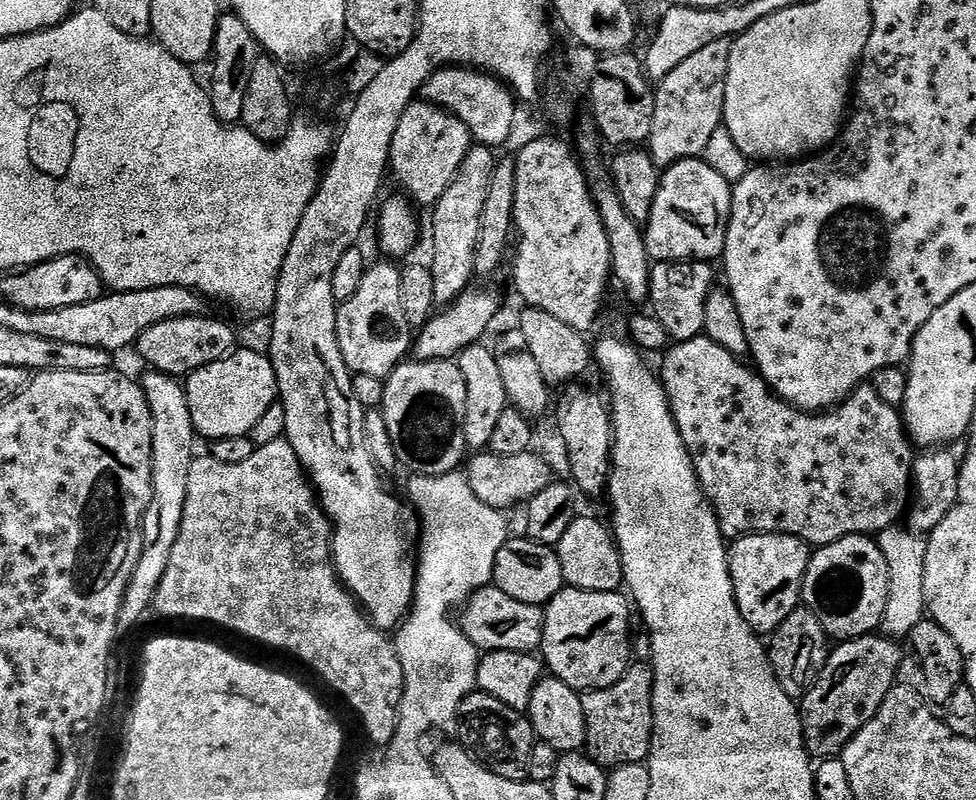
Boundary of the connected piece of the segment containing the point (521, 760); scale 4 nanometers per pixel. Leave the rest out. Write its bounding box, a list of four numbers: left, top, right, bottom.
[456,690,537,780]

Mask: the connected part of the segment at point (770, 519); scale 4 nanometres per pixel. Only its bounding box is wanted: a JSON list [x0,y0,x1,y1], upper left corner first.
[658,336,914,546]

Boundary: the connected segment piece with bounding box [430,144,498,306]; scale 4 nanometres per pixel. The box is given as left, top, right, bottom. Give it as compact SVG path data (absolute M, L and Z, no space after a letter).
M476 144L466 154L454 182L442 194L442 198L431 209L432 212L432 260L430 267L434 274L434 298L437 305L451 306L463 292L468 291L476 276L476 247L480 241L480 227L482 226L482 206L486 206L486 194L490 194L490 182L494 178L494 170L498 163L498 156L493 149L485 144Z

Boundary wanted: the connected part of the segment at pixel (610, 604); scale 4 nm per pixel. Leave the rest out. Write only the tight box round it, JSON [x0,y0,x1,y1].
[539,586,633,694]

